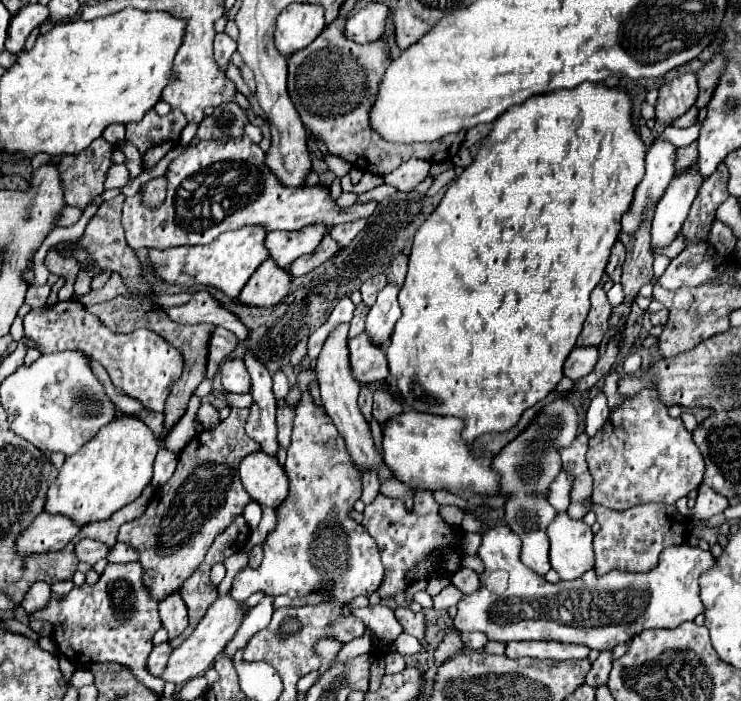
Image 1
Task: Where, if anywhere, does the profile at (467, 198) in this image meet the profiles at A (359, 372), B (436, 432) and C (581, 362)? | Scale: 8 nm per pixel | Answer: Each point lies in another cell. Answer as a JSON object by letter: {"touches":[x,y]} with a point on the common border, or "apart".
{"A":{"touches":[387,361]},"B":{"touches":[443,415]},"C":{"touches":[565,359]}}

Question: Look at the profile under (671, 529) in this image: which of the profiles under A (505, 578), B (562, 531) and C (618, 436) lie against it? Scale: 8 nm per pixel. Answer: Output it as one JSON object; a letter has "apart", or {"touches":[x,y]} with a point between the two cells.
{"A":{"touches":[637,571]},"B":{"touches":[593,551]},"C":{"touches":[633,505]}}

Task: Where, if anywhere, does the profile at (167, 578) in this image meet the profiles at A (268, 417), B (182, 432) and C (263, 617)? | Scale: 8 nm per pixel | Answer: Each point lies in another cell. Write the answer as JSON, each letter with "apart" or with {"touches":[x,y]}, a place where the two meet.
{"A":{"touches":[247,433]},"B":{"touches":[187,443]},"C":"apart"}

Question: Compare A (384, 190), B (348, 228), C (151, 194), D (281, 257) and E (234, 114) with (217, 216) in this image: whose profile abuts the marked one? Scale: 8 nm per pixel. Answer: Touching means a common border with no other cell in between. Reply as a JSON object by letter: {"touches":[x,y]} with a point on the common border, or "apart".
{"A":{"touches":[368,201]},"B":{"touches":[350,221]},"C":{"touches":[162,203]},"D":{"touches":[298,229]},"E":{"touches":[222,138]}}

